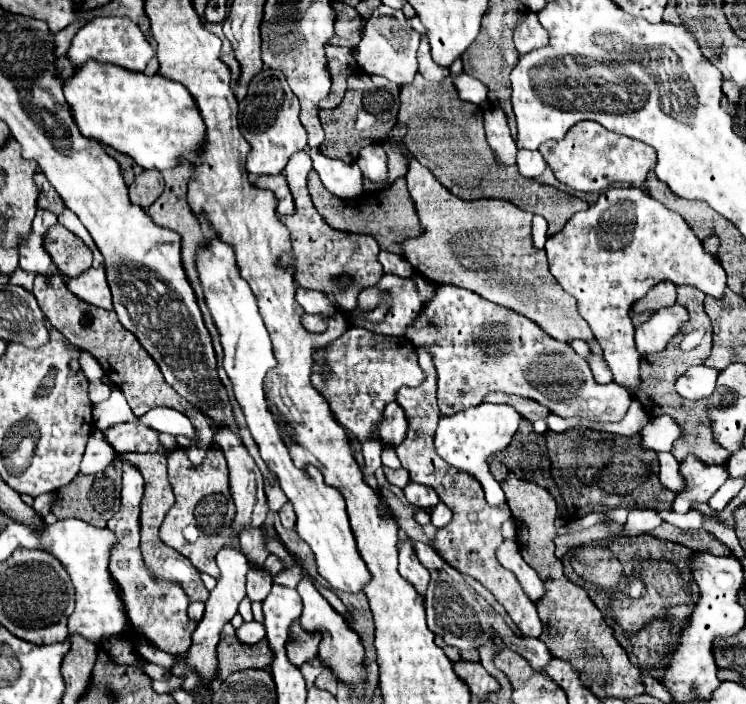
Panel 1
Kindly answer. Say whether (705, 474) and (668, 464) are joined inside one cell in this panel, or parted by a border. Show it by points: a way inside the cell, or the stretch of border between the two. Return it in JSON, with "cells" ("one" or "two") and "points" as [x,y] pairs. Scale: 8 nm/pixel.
{"cells":"two","points":[[676,494],[678,494],[683,489],[683,484],[685,484],[685,481],[682,478],[682,474],[681,472],[679,472],[680,463]]}

